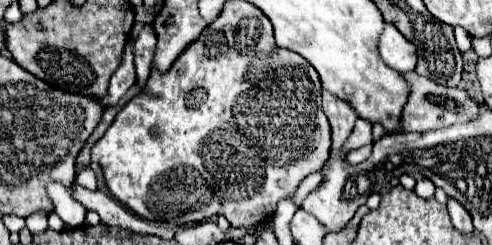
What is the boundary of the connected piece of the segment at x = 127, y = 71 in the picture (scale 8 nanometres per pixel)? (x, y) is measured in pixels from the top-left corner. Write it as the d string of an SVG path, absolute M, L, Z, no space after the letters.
M130 40L126 44L126 50L124 50L124 58L122 58L122 64L120 68L112 74L112 80L110 80L110 90L108 94L104 96L104 106L114 106L124 94L126 90L136 82L136 70L134 70L134 40Z

